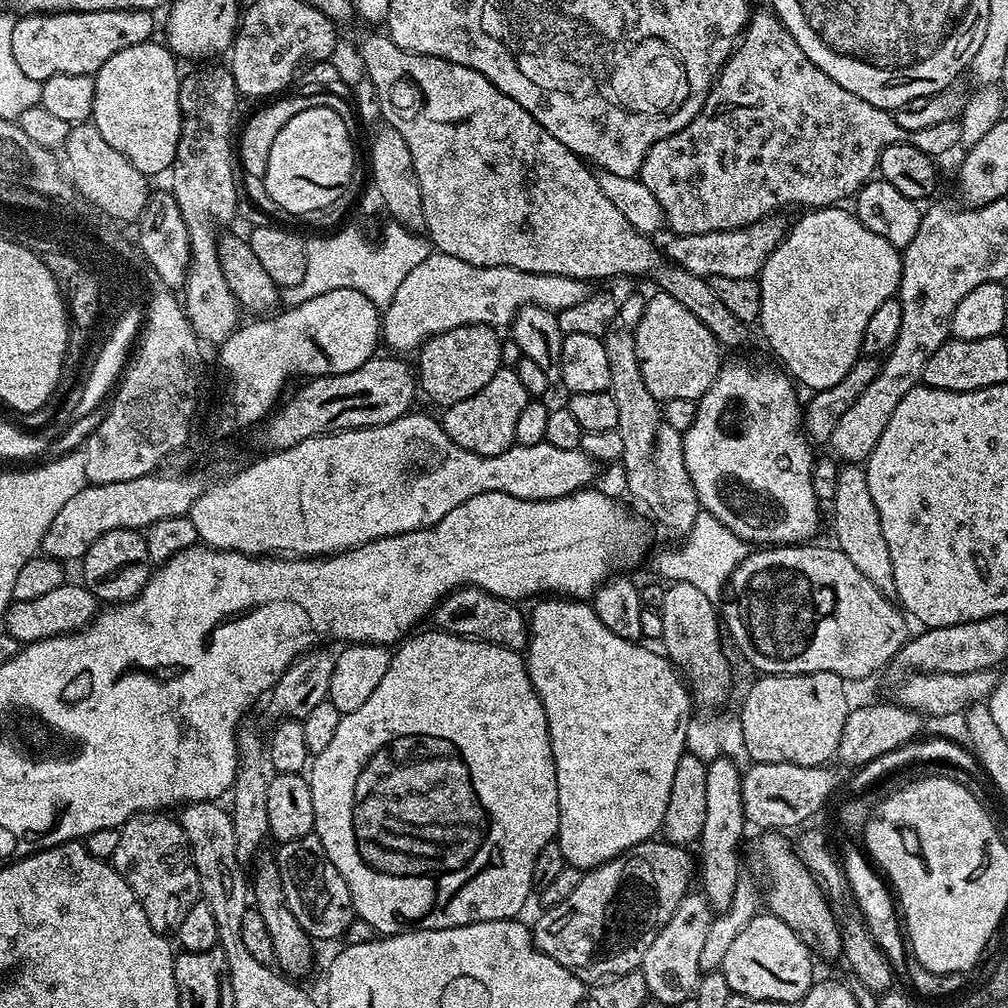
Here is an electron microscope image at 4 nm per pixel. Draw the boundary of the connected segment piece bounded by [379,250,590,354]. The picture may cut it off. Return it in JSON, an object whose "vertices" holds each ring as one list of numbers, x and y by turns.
{"vertices":[[432,250,427,258,414,266,414,270,410,270,410,274,406,274,406,278,402,278,402,286,394,290,394,298,383,309,379,321,380,335,383,343,393,348,389,348,393,353,415,353,428,337,458,326,485,324,497,330,507,329,515,316,528,305,559,314,587,300,590,295,588,288,587,280,523,272,506,266,483,268]]}

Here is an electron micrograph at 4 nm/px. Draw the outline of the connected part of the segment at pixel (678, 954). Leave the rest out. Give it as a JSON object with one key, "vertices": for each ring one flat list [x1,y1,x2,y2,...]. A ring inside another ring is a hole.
{"vertices":[[692,890,682,898,678,910,666,922,666,926,654,938,650,950,642,958,638,971,646,978,649,997,666,1006,675,1006,678,1002,693,999,700,985,702,969,702,946,706,943,706,934,710,931,714,919,714,909,703,891]]}

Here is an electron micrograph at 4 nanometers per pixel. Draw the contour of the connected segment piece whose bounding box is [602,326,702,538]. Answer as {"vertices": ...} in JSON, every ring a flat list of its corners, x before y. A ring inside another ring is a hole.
{"vertices":[[613,326,602,339,606,346,606,358,610,362,608,391,618,405,616,431,622,434,622,465,628,492,644,507,643,515,649,521,657,520,666,531,673,532,679,538,687,537,694,526,694,518,698,518,702,509,694,482,690,482,690,474,686,470,683,435,674,430,670,422,666,422,661,401,656,400,654,394,646,390,646,382,642,382,635,331,631,327]]}

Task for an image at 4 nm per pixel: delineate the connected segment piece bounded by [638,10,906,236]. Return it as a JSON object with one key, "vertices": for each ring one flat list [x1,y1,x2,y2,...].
{"vertices":[[771,10,753,11,748,17,748,23,736,47,732,49,731,56,716,75,716,81,713,82,712,89,708,91,708,97,702,110,689,124,682,126,682,130,662,138,658,142,654,142,654,146,650,146,640,167,638,179,644,183,646,190,650,190,650,194,654,194,654,198,658,200,658,206,664,211,665,225,669,229,672,227,671,231,675,235,689,236,690,234,725,232,735,228,745,228,754,222,765,220,768,216,783,213,785,211,783,208,800,208,799,210,831,208,844,202,847,196,848,199,855,197,856,193,869,180,873,179,880,163,882,150,886,150,886,146,891,144,901,143,905,136,906,133,900,129,895,115,889,109,870,106,870,102,858,98,858,94,850,94,850,90,838,86,838,82,834,82,834,78,830,78,822,70,818,70,818,66,814,66,814,62,810,62,810,58,806,58,806,54,802,54,802,46,798,46,798,42,794,42,790,30,786,30,786,26,776,17,775,12]]}

